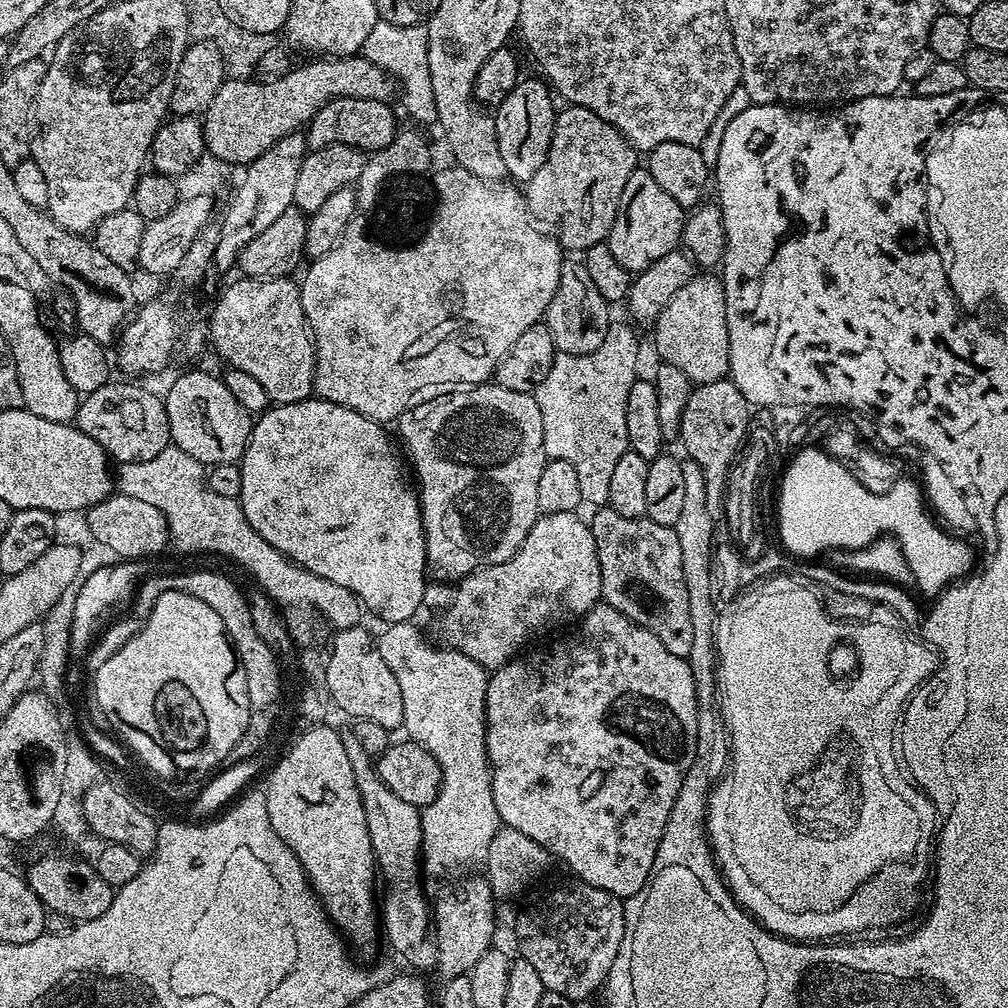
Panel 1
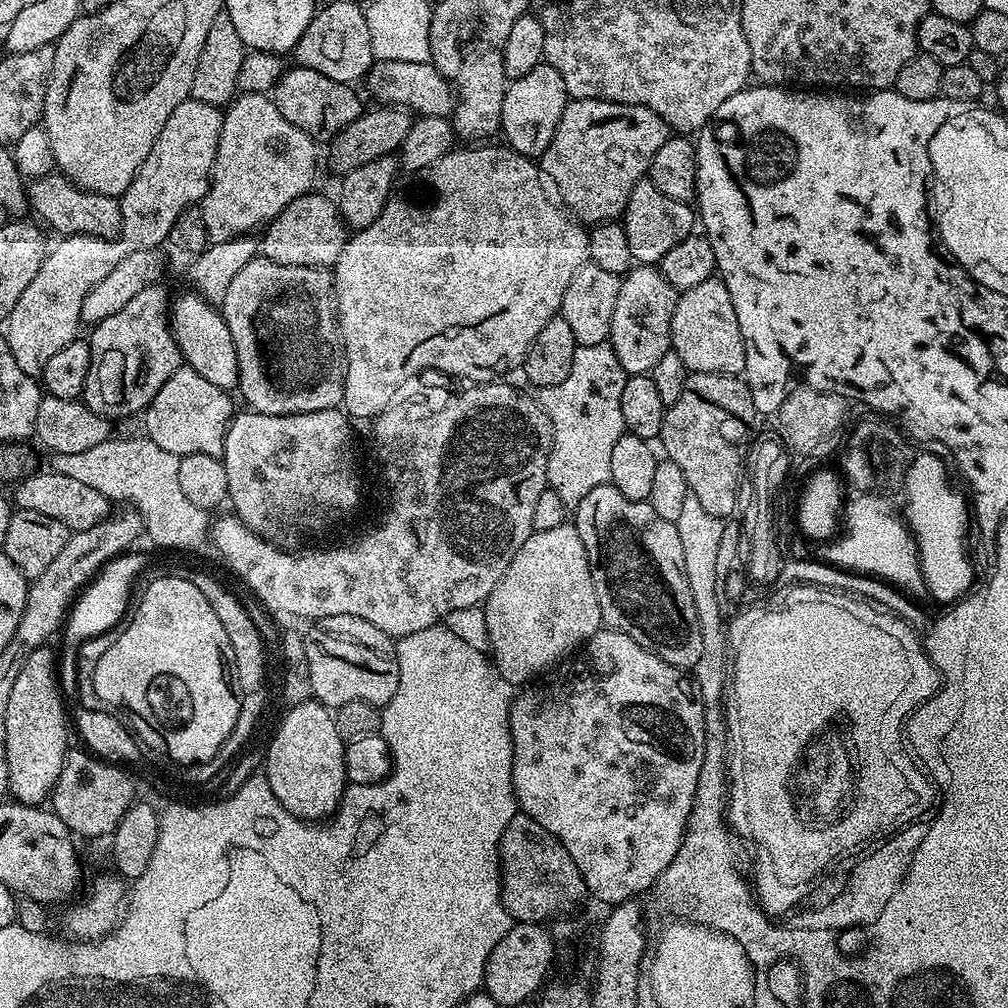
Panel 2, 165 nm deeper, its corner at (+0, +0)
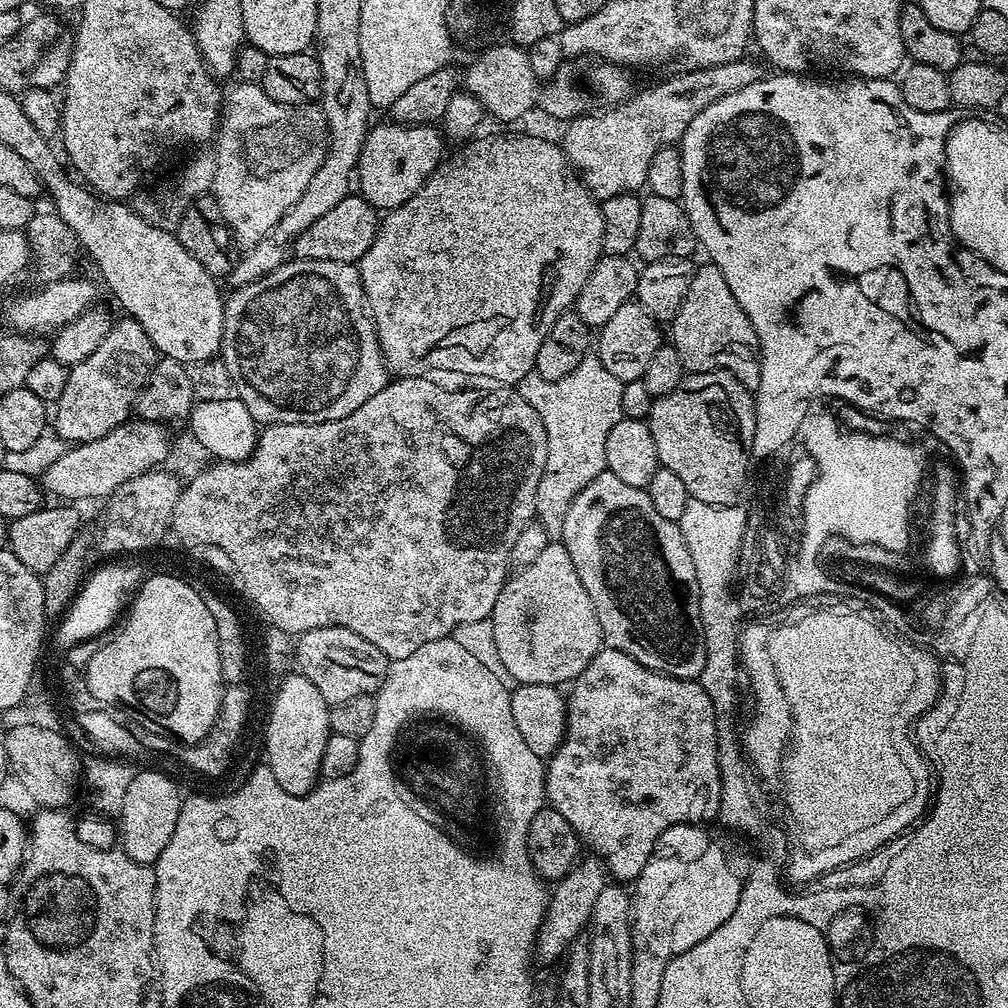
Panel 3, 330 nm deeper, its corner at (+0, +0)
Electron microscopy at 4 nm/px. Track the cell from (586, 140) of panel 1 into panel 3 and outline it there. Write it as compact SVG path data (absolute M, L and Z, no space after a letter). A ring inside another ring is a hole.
M741 58L709 68L680 70L677 76L672 76L653 88L644 88L641 92L640 89L633 91L621 104L613 104L611 108L590 112L587 116L578 116L575 120L567 121L565 128L568 129L564 132L562 147L584 187L600 200L623 192L639 193L648 182L650 158L654 158L660 148L679 142L684 136L686 126L690 126L690 122L694 122L694 118L698 118L698 114L702 114L706 106L714 106L718 98L726 98L726 94L734 94L734 90L742 90L742 86L750 86L762 78L759 66L748 59Z

